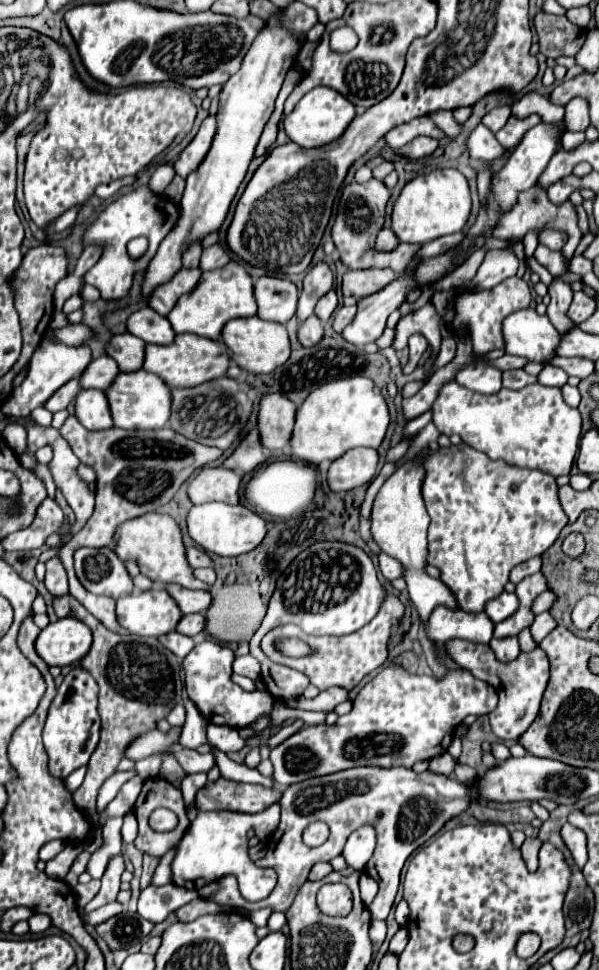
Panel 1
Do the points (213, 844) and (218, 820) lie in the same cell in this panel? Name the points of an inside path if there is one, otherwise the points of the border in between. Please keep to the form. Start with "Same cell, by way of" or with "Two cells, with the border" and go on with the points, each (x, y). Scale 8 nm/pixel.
Same cell, by way of (221, 832)

